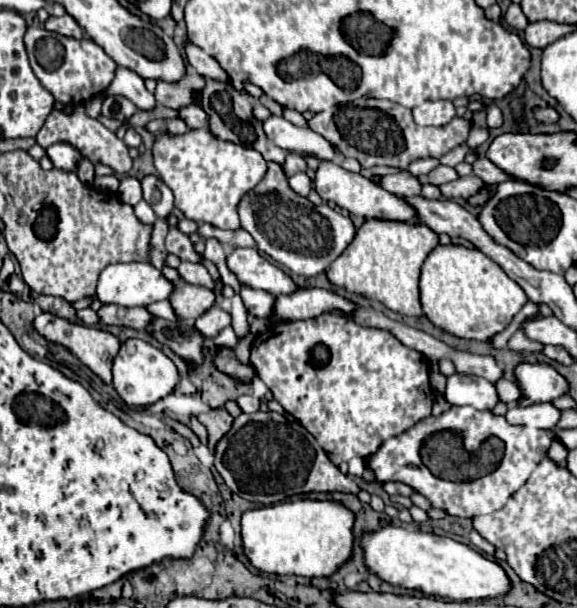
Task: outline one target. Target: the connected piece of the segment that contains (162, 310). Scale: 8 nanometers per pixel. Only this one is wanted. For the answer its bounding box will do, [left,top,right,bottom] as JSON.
[147,300,179,322]

